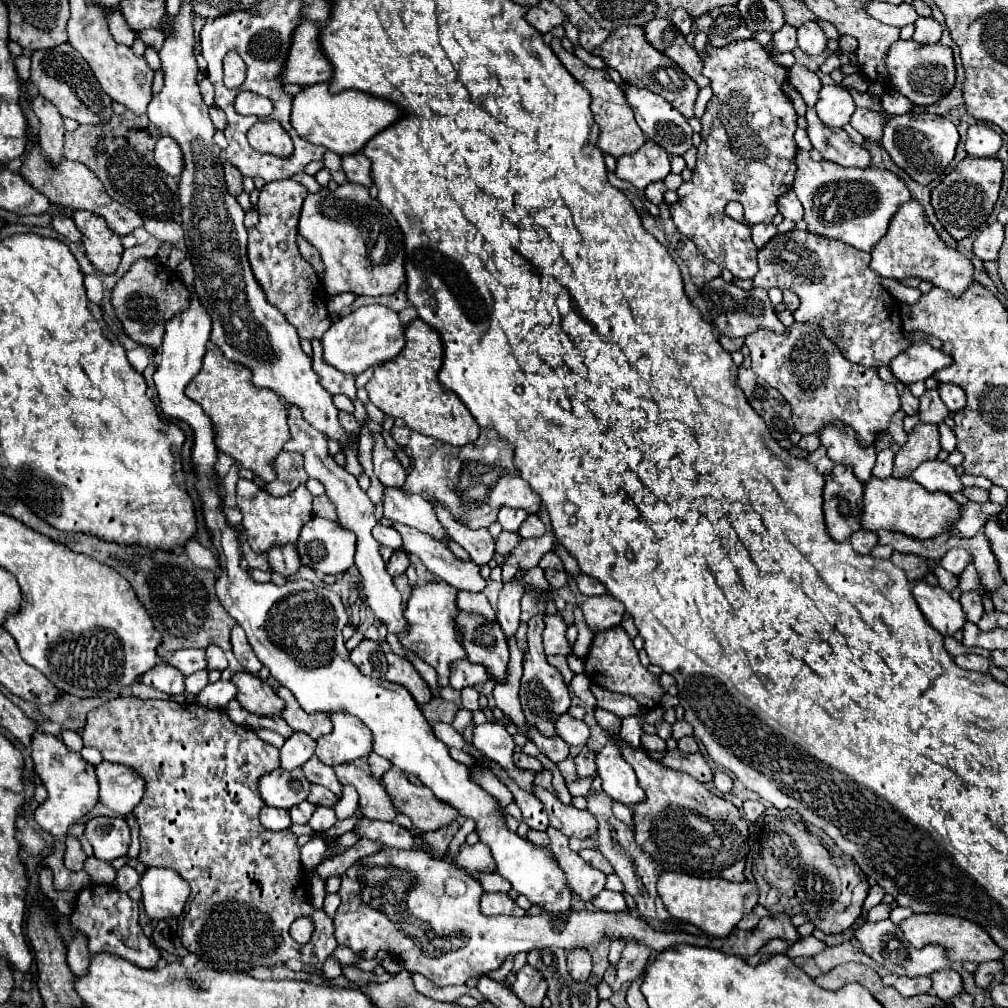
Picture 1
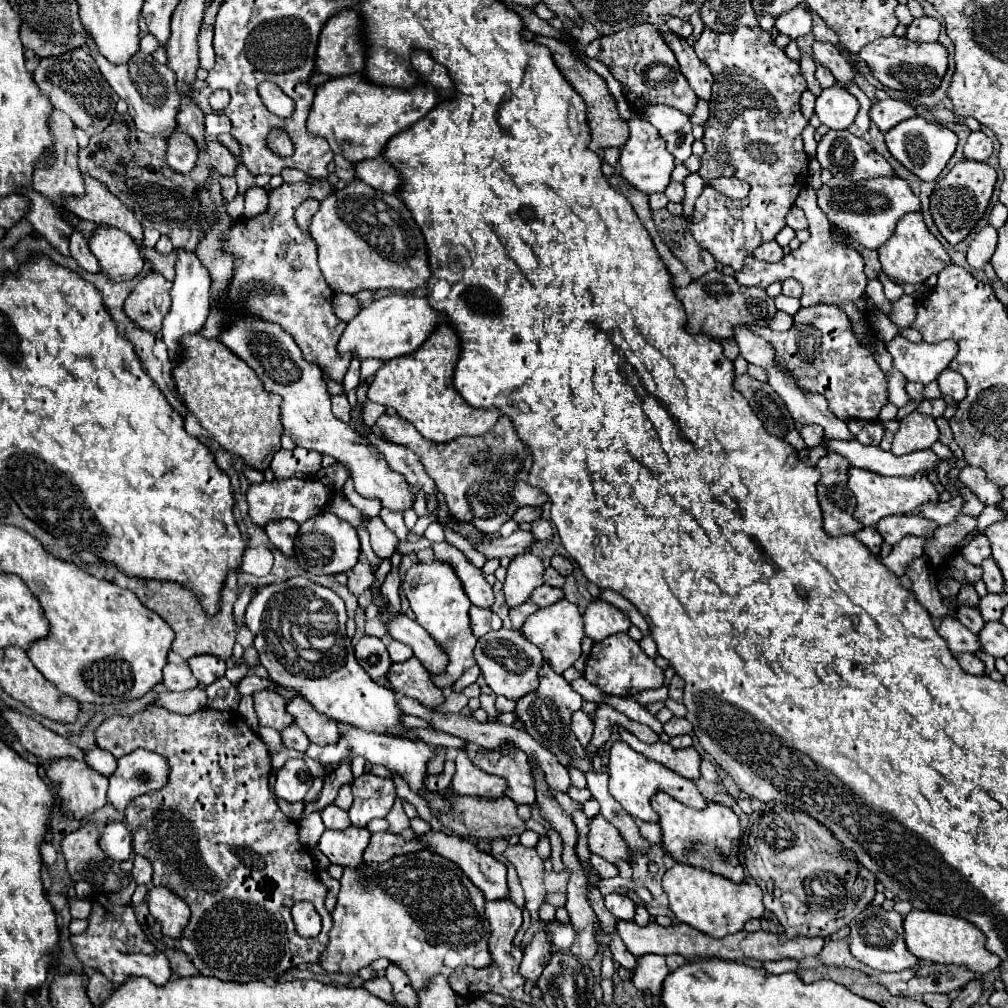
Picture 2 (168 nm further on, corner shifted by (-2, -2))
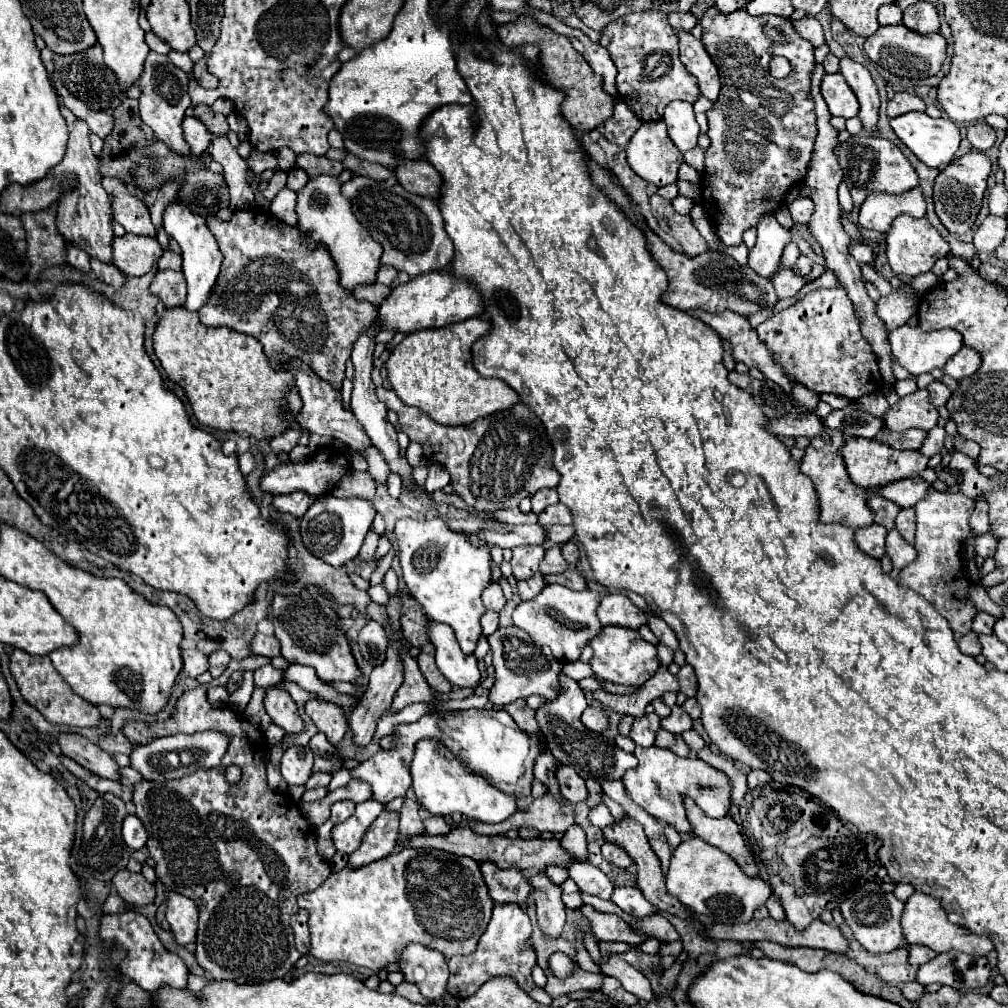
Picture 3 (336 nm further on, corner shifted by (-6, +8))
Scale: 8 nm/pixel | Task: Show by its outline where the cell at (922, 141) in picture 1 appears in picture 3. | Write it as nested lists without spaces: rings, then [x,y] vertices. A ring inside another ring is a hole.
[[[907,113],[907,115],[899,115],[899,117],[891,119],[891,127],[897,133],[897,137],[915,153],[915,157],[919,161],[923,161],[925,165],[935,167],[935,169],[949,165],[959,149],[959,141],[961,141],[959,127],[945,117],[933,119],[927,113]]]

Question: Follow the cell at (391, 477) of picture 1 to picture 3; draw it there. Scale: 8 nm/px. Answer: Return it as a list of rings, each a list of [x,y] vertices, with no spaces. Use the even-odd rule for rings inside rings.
[[[551,525],[551,527],[545,527],[545,529],[547,529],[547,541],[551,541],[553,545],[563,545],[563,543],[567,543],[567,541],[573,537],[573,533],[575,533],[573,525],[569,525],[569,527]]]

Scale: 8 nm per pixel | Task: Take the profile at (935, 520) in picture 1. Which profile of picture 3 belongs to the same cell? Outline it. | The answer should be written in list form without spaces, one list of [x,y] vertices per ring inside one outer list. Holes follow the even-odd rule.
[[[863,437],[847,439],[845,445],[841,447],[841,455],[845,459],[845,467],[847,467],[847,473],[849,473],[851,481],[857,487],[863,487],[867,491],[875,491],[875,489],[891,485],[895,481],[917,477],[917,475],[921,475],[925,471],[927,461],[929,461],[919,451],[895,451],[895,449],[891,449],[887,445],[881,445],[877,441],[863,439]]]

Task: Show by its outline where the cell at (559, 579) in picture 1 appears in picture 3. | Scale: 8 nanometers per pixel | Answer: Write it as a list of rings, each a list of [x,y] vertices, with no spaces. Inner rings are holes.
[[[551,547],[551,549],[547,549],[545,551],[545,559],[543,559],[543,563],[539,565],[539,571],[543,573],[543,575],[551,575],[551,573],[563,573],[567,569],[567,563],[565,563],[565,559],[563,559],[563,555],[561,555],[561,547]]]

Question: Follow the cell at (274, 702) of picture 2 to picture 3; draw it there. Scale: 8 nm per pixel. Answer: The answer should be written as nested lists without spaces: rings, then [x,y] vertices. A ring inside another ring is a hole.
[[[269,687],[265,693],[265,709],[271,721],[283,727],[287,733],[303,731],[303,719],[297,713],[297,705],[281,687]]]

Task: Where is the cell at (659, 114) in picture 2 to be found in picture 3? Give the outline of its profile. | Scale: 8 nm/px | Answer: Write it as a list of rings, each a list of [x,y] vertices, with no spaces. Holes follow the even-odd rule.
[[[671,101],[665,107],[663,121],[667,123],[669,137],[677,145],[679,151],[689,151],[697,145],[697,135],[699,135],[699,125],[695,121],[693,105],[683,103],[683,101]]]

